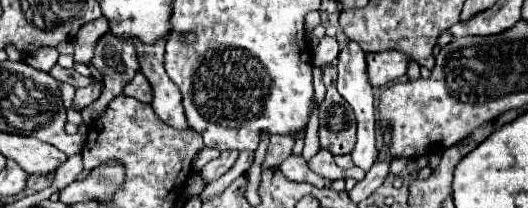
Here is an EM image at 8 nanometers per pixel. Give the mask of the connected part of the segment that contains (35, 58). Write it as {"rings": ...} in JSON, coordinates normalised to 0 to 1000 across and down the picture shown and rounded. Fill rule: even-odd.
{"rings":[[[83,226],[49,269],[47,298],[74,337],[97,337],[108,308],[112,250],[106,231]]]}

